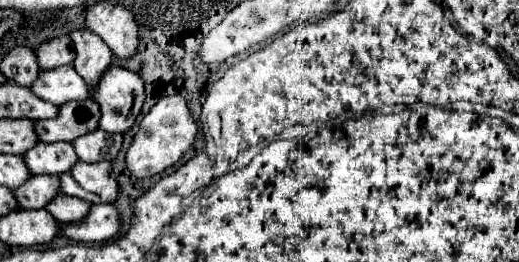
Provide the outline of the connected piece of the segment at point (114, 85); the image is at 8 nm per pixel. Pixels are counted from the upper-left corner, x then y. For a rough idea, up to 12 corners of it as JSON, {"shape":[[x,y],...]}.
{"shape":[[109,67],[89,99],[99,129],[125,133],[145,101],[143,79]]}

